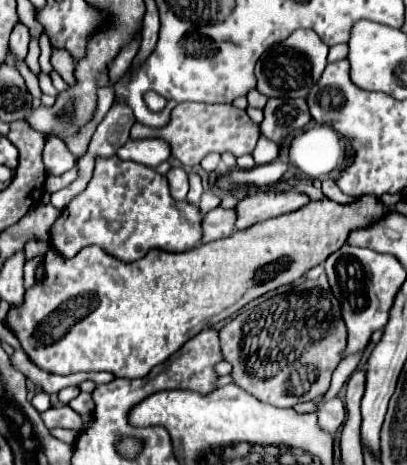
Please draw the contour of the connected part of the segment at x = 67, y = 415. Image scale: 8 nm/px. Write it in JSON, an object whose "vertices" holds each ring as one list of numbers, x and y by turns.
{"vertices":[[61,406,61,408,49,408,47,412,41,414,43,422,47,428,55,428,55,426,61,426,61,428,73,428,73,430,79,430,81,428,81,416,71,410,69,406]]}

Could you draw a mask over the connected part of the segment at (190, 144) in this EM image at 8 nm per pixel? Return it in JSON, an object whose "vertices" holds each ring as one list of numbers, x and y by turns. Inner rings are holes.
{"vertices":[[183,102,171,112,171,122,165,128,147,128,139,122,131,126,131,138,159,138,165,140,171,148,171,156,177,158,183,166,197,166,209,152,231,152,235,158,251,154,259,140,259,124,255,124,245,110,239,110,231,104,191,104]]}

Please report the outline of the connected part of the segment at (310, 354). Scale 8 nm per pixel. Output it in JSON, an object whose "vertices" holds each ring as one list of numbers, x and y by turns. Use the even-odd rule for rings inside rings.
{"vertices":[[323,274,317,280,305,278,303,282,301,278,291,284,287,292,273,298,259,298,241,308,237,316,219,330,219,344,223,358,233,366,231,378,235,386,271,406,293,408,295,404,313,400,329,390,331,374,339,364,339,354,343,352,343,346,347,346,347,328,343,326,343,318,339,314,339,300,333,296,327,276]]}

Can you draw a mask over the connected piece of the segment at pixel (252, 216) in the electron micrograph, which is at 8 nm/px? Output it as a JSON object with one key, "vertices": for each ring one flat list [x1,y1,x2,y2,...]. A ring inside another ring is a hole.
{"vertices":[[257,192,237,202,235,228,245,230,251,224,269,220,287,212,295,212,303,208,307,202,309,198,297,192]]}

